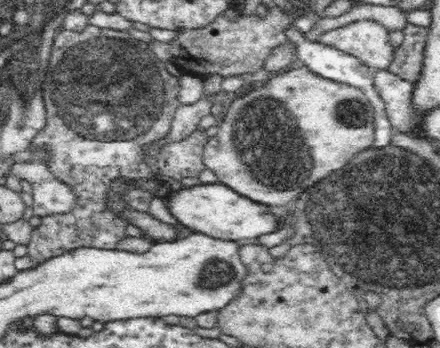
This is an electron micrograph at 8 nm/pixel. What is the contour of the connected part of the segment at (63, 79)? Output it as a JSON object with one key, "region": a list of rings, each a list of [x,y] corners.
{"region":[[[87,25],[84,30],[80,32],[67,31],[64,28],[59,34],[55,34],[53,40],[53,48],[51,49],[51,60],[48,64],[46,84],[43,86],[43,95],[46,107],[46,128],[42,129],[42,132],[38,132],[36,138],[30,144],[30,147],[23,151],[24,156],[27,160],[30,160],[31,152],[37,148],[50,149],[50,164],[51,171],[53,172],[54,178],[57,182],[65,184],[76,197],[76,204],[74,208],[68,213],[60,213],[59,215],[53,215],[51,218],[42,218],[42,223],[37,228],[33,228],[31,239],[29,240],[27,248],[29,249],[28,254],[26,254],[24,259],[16,258],[16,267],[20,271],[30,271],[37,268],[40,264],[48,262],[48,260],[53,260],[56,256],[61,256],[68,251],[74,250],[75,248],[82,247],[94,247],[99,249],[116,249],[117,244],[126,237],[125,229],[128,223],[120,221],[118,218],[114,217],[114,214],[110,213],[106,209],[106,192],[110,188],[109,184],[116,177],[124,177],[128,179],[145,179],[154,177],[151,170],[143,163],[141,159],[143,154],[143,148],[152,140],[156,140],[160,136],[164,136],[170,129],[170,125],[173,121],[173,116],[176,116],[176,112],[180,110],[182,105],[180,102],[180,88],[182,88],[182,83],[180,83],[180,78],[172,78],[167,76],[162,70],[161,65],[159,65],[158,60],[154,57],[152,52],[148,48],[148,43],[134,39],[128,33],[128,31],[116,31],[112,29],[104,29],[94,25]]]}

